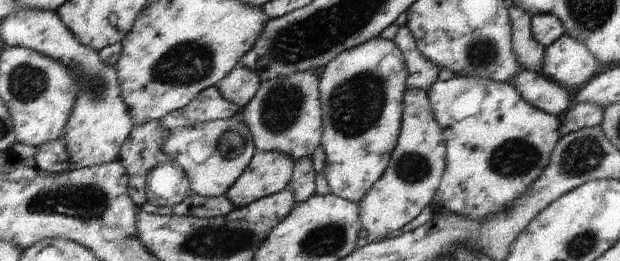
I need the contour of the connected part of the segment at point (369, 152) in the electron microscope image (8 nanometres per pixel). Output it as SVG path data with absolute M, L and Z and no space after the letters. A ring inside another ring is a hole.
M377 37L338 54L318 73L323 119L320 146L325 153L325 168L322 173L331 193L358 205L387 170L392 152L397 146L402 125L403 95L407 89L405 61L393 41Z

